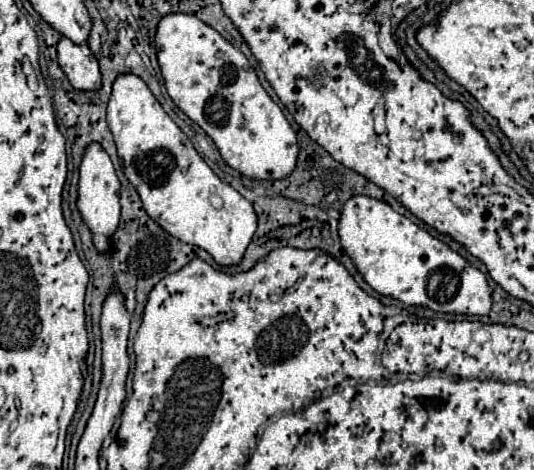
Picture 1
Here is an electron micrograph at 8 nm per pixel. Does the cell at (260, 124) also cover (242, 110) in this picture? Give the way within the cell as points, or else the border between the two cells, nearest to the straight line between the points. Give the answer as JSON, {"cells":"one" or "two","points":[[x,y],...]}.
{"cells":"one","points":[[254,112]]}

